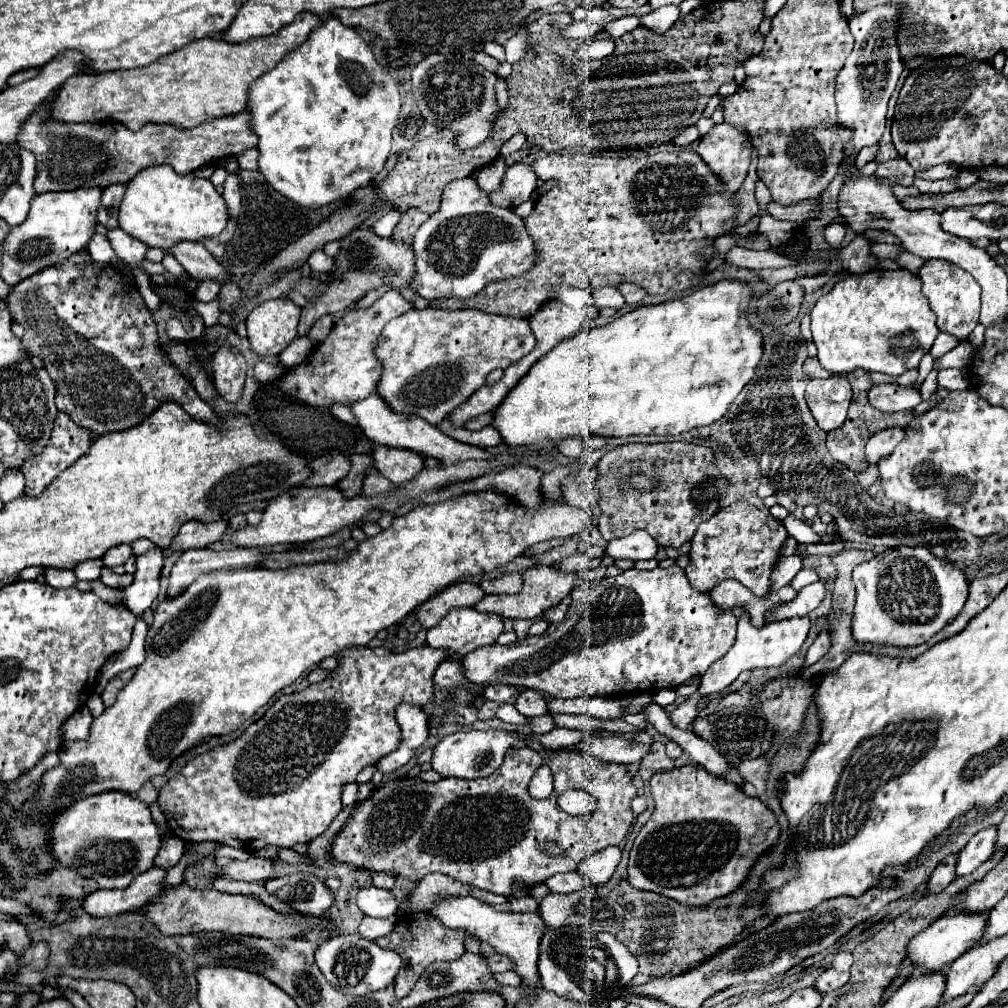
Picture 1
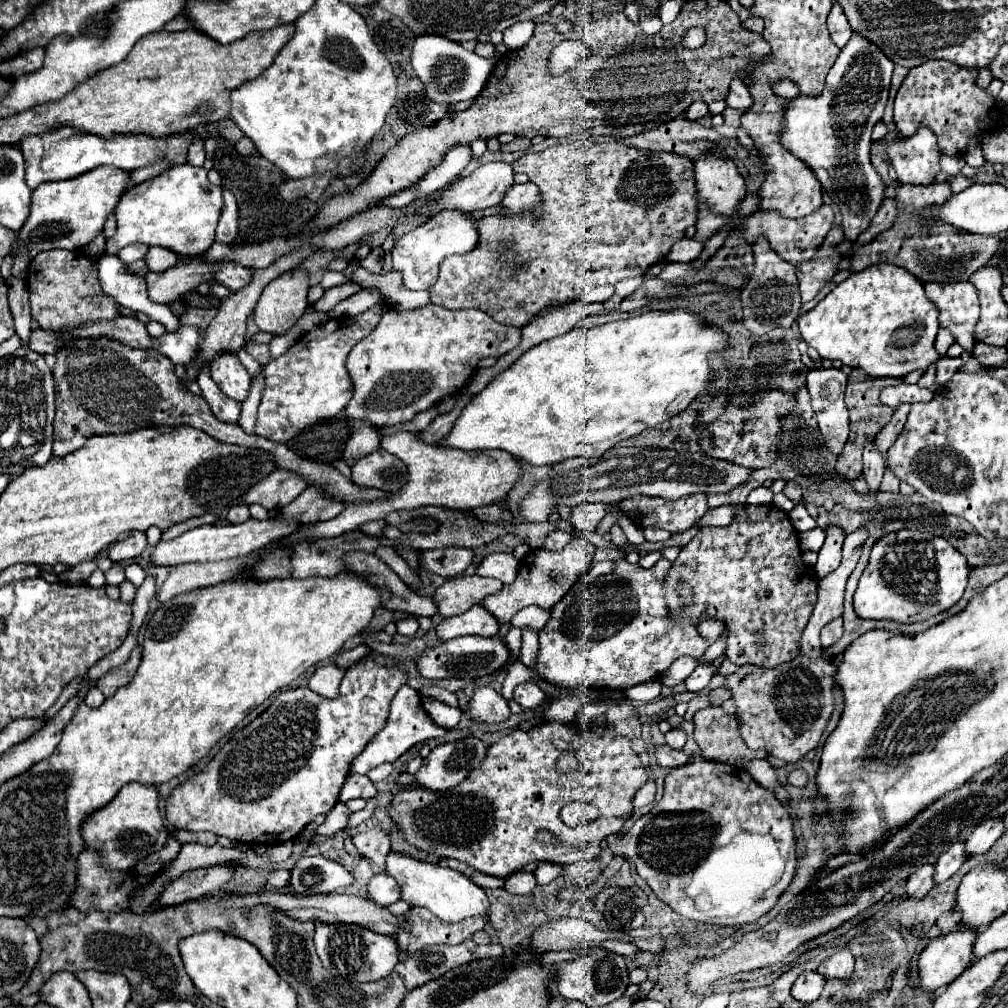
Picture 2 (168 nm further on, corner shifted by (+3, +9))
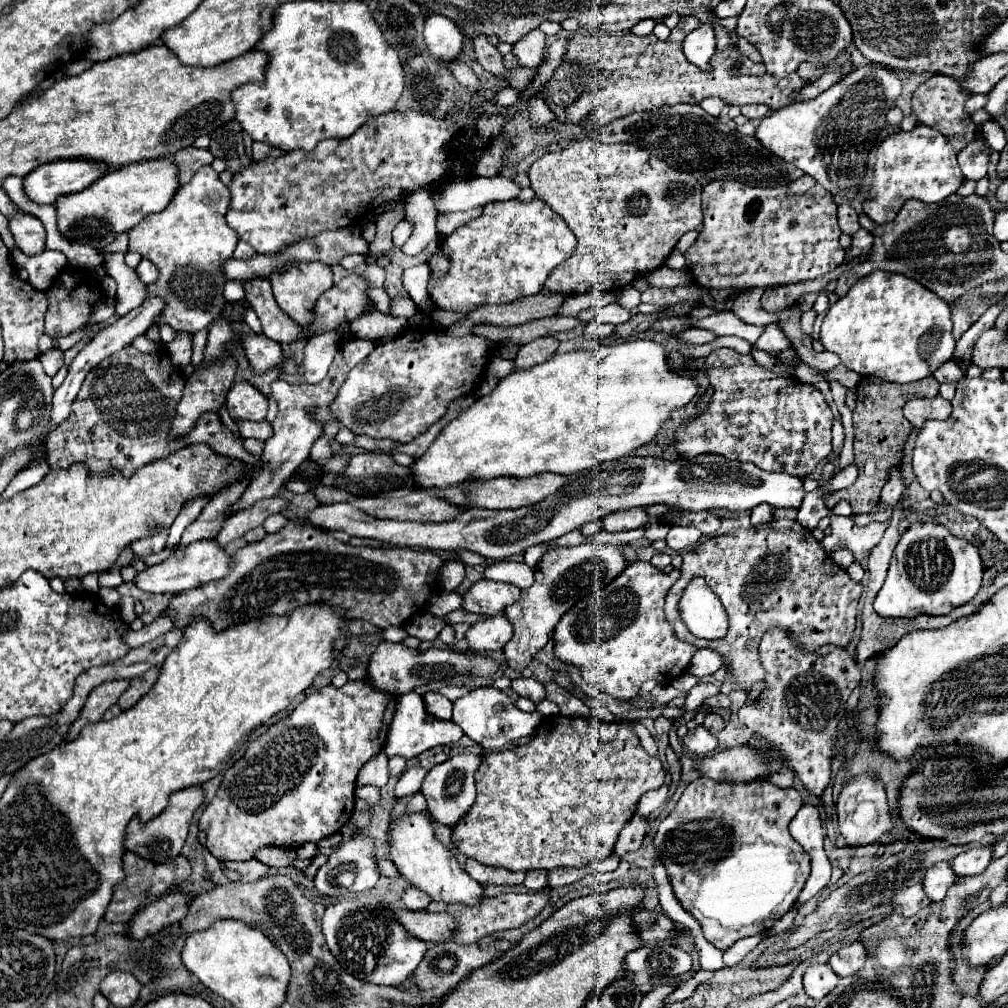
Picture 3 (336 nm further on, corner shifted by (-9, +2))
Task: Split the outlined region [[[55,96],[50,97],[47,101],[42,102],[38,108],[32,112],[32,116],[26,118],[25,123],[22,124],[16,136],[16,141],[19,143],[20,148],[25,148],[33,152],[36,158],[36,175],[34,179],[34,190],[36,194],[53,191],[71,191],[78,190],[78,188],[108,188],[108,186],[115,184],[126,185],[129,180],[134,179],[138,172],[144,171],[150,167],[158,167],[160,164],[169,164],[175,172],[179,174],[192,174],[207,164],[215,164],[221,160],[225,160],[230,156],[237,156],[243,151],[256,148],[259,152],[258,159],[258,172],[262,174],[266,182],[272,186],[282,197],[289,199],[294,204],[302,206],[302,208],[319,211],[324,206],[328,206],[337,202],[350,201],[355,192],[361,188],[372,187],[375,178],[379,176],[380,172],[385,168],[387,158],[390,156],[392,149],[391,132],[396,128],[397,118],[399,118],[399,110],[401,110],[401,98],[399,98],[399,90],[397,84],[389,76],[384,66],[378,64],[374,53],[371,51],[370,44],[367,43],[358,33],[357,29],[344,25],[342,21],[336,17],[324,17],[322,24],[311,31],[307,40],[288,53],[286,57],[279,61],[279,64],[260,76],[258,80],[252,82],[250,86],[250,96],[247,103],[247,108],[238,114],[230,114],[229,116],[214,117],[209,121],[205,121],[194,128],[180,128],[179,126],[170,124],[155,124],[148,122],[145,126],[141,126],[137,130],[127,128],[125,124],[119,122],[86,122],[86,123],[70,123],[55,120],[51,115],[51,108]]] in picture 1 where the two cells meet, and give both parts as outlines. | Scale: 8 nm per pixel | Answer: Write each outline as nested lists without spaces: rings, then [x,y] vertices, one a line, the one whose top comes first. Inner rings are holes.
[[[326,16],[322,19],[322,24],[311,31],[311,34],[301,46],[282,58],[273,70],[269,70],[258,80],[252,82],[246,109],[252,116],[252,128],[259,139],[259,145],[256,148],[259,152],[258,172],[285,199],[289,199],[294,204],[302,206],[302,208],[319,211],[324,206],[333,203],[349,202],[355,192],[361,188],[373,186],[375,178],[385,168],[387,158],[390,156],[392,149],[391,132],[394,131],[393,128],[396,128],[395,124],[397,124],[397,118],[399,118],[401,98],[399,98],[396,82],[389,76],[384,66],[378,64],[378,60],[371,51],[370,44],[363,40],[357,29],[350,27],[350,25],[344,25],[336,17]]]
[[[52,96],[42,102],[32,116],[26,118],[16,136],[20,148],[35,155],[36,194],[126,185],[138,172],[160,164],[169,164],[179,174],[192,174],[201,166],[217,165],[221,160],[236,157],[259,145],[252,128],[252,116],[247,109],[238,114],[214,117],[194,128],[148,122],[137,130],[131,130],[119,122],[70,123],[55,120],[51,115],[54,98]]]

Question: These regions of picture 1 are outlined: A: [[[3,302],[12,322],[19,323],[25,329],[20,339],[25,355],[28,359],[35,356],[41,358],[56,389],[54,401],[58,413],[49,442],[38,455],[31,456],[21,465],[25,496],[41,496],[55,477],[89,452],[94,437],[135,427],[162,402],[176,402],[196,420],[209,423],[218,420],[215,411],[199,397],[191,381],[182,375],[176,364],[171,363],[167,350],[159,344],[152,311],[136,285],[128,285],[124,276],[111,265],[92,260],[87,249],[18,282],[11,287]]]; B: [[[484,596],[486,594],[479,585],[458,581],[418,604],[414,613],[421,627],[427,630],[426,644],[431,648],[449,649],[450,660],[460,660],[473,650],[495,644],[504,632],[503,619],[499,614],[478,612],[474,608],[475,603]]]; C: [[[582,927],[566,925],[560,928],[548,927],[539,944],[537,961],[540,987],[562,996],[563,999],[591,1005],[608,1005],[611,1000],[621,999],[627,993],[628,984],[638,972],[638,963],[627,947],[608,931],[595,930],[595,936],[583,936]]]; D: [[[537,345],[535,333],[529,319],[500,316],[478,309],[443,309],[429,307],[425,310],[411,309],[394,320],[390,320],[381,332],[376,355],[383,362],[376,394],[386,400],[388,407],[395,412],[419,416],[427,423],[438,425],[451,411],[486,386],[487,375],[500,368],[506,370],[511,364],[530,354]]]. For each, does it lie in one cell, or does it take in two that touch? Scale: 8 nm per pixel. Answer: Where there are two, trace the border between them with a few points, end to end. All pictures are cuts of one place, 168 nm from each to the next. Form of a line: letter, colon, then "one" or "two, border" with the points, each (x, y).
A: two, border (58, 412), (66, 413), (76, 423), (86, 427), (94, 436)
B: two, border (473, 607), (453, 607), (437, 623), (426, 629)
C: one
D: one

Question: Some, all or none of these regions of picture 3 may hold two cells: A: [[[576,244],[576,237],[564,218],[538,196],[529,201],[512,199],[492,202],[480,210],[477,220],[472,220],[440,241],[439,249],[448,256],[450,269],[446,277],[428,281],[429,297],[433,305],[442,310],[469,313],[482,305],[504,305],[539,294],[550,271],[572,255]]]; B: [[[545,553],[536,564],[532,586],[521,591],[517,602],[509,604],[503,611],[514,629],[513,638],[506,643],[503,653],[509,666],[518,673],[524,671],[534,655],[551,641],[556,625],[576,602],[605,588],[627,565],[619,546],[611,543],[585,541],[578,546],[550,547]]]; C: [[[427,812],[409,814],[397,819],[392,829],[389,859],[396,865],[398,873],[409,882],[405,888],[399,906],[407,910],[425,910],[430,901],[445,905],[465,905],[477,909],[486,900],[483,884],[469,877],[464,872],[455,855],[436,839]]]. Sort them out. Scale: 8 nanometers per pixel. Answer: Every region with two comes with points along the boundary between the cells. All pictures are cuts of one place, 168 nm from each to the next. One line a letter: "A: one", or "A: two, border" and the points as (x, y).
A: one
B: one
C: two, border (409, 885), (411, 884), (417, 889), (421, 889), (431, 900)

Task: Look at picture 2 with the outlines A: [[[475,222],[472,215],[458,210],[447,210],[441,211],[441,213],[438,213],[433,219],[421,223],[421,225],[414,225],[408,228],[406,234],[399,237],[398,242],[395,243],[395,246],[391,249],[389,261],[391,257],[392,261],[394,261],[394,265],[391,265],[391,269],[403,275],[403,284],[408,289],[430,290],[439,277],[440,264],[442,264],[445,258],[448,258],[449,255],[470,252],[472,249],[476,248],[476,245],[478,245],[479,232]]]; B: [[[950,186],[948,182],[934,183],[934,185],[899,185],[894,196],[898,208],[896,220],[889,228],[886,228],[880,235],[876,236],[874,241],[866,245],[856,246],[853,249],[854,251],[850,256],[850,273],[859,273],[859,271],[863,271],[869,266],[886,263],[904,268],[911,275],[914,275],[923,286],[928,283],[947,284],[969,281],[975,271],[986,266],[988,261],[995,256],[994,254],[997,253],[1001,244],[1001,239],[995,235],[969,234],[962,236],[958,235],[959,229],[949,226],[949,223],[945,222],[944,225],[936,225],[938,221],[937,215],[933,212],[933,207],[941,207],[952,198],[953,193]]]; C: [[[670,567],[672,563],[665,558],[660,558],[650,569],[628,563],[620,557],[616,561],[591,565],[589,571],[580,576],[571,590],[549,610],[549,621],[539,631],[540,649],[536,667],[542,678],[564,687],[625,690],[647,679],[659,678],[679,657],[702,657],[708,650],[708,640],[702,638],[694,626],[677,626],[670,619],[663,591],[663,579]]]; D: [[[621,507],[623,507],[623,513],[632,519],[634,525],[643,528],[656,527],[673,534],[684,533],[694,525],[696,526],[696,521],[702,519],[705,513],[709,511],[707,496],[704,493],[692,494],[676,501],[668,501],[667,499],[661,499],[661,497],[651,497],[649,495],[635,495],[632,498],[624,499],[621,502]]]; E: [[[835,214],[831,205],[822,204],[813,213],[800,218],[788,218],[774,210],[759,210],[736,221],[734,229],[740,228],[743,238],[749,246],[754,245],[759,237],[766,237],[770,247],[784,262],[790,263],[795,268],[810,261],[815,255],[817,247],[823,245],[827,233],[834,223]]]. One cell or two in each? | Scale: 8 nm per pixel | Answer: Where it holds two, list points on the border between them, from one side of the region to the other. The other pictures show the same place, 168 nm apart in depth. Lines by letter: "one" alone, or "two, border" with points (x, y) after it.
A: one
B: one
C: one
D: one
E: one

